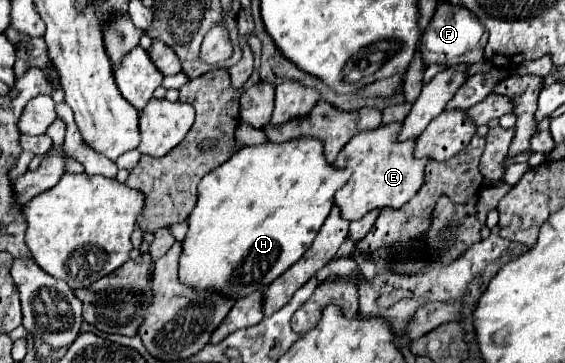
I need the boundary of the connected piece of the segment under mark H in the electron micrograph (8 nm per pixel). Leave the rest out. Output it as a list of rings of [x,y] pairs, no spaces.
[[[302,137],[300,141],[242,147],[224,165],[210,171],[198,185],[198,203],[188,217],[188,233],[182,241],[180,281],[196,289],[214,289],[242,299],[280,277],[312,245],[318,229],[330,215],[334,193],[350,179],[350,169],[338,169],[326,161],[322,141]]]

